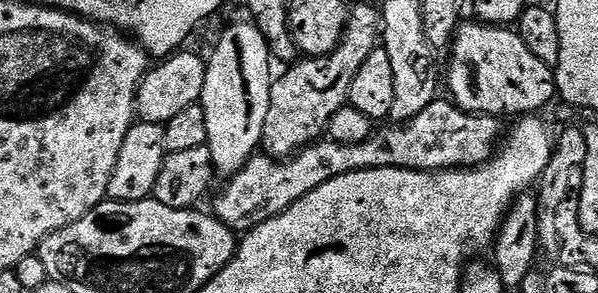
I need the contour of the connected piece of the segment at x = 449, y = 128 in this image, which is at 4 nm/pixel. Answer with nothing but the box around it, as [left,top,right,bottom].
[214,98,502,234]

